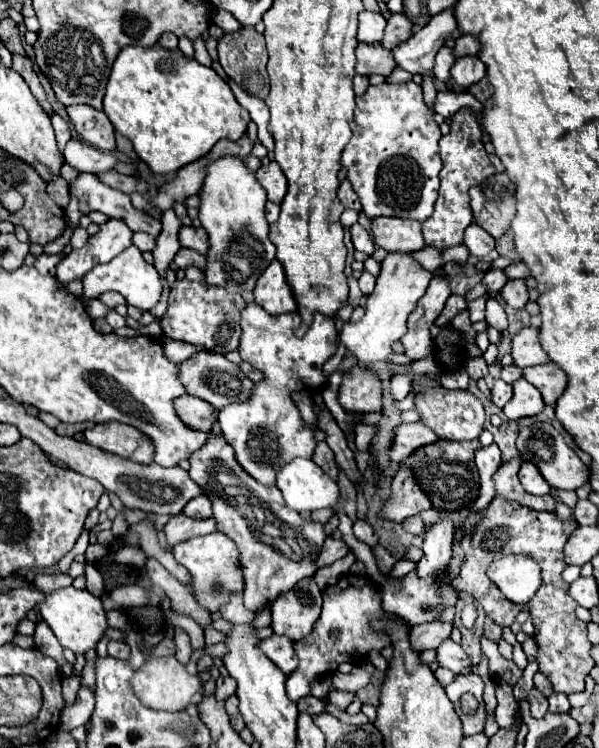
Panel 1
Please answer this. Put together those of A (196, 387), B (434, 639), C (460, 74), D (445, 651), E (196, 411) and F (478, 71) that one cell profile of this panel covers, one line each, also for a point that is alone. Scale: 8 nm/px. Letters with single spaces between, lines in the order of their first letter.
A
B
C F
D
E

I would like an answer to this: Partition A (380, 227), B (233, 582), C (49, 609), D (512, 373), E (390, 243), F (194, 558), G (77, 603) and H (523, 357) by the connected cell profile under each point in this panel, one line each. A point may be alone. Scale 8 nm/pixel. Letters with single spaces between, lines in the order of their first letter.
A E
B F
C G
D
H

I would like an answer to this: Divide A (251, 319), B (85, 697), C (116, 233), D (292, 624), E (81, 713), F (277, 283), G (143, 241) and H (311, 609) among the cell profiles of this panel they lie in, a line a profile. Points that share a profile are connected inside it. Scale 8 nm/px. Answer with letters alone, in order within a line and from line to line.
A
B E
C
D H
F
G

